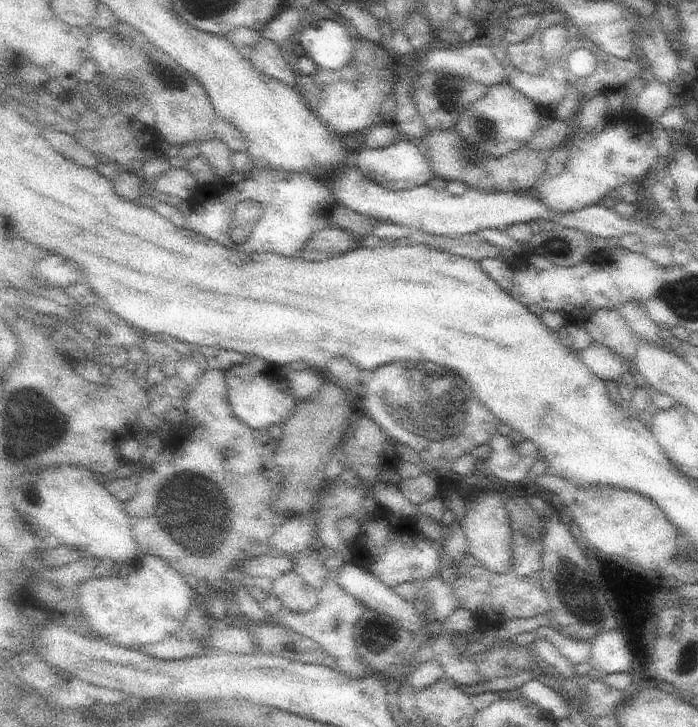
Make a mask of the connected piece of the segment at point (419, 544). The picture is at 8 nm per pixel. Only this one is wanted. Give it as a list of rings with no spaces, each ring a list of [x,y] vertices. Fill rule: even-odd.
[[[377,507],[376,512],[372,520],[362,525],[354,540],[352,563],[369,570],[380,582],[392,589],[402,582],[445,576],[447,567],[442,561],[442,553],[447,552],[445,540],[431,540],[418,529],[420,524],[414,524],[412,520],[400,520],[395,515],[392,517],[388,514],[388,510],[381,507]]]

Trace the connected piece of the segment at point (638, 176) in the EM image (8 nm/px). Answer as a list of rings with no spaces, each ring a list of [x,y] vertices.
[[[627,113],[607,118],[603,130],[580,130],[572,138],[568,166],[562,174],[542,174],[528,192],[530,196],[540,198],[556,214],[574,212],[601,203],[604,196],[614,195],[624,184],[643,183],[648,174],[662,168],[663,161],[655,144],[651,122],[642,116]]]

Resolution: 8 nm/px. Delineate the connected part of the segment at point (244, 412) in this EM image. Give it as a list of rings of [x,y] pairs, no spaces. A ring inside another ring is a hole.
[[[246,355],[246,360],[242,364],[236,364],[230,370],[225,371],[228,400],[230,400],[234,416],[254,430],[285,425],[292,416],[292,412],[296,410],[298,402],[282,367],[260,356]]]

